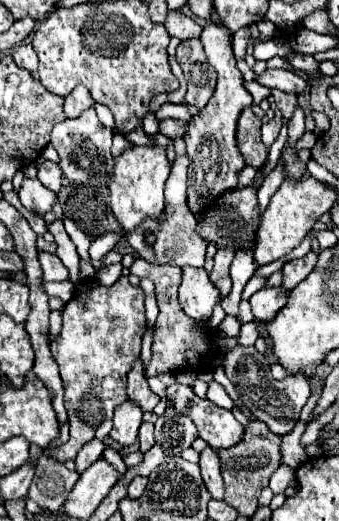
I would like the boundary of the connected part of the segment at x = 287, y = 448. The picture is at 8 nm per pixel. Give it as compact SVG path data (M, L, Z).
M313 390L311 398L307 400L307 406L301 412L301 418L297 422L297 428L293 428L293 432L289 436L283 436L281 438L281 464L291 466L291 468L297 468L299 464L307 462L307 454L299 446L299 440L301 440L301 434L305 432L309 420L313 418L311 414L313 414L313 410L317 406L317 400L319 400L319 390Z

